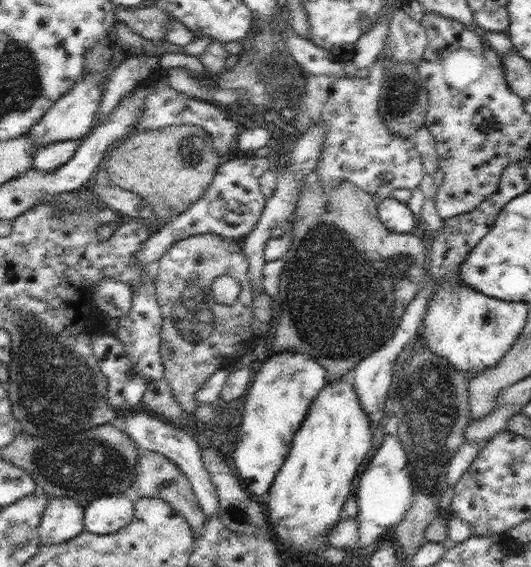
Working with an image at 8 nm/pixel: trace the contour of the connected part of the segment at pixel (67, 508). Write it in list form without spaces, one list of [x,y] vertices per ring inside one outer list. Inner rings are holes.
[[[49,498],[39,524],[39,544],[60,544],[77,537],[84,530],[84,513],[85,508],[72,498]]]

